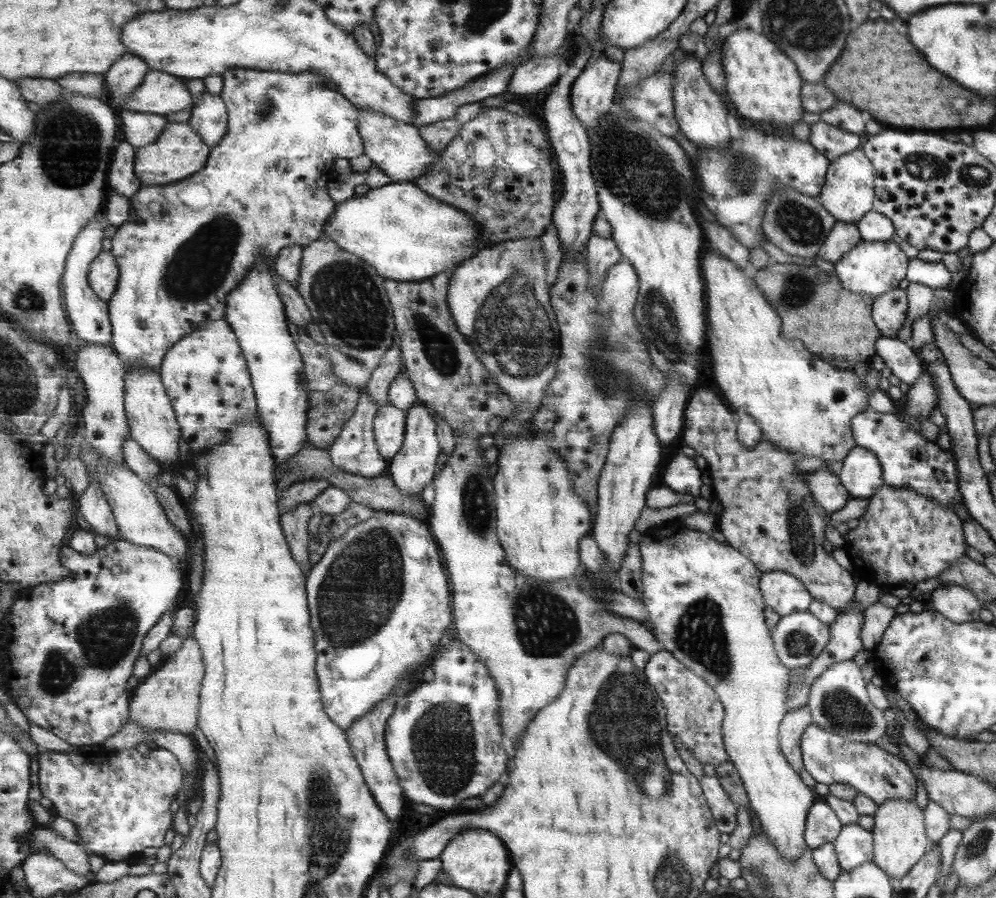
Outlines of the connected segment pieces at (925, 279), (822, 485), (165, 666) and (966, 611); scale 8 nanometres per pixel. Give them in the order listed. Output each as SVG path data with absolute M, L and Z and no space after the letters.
M919 258L909 259L908 272L905 278L908 282L923 284L927 288L946 289L951 284L951 271L941 262L923 262Z
M827 468L805 473L805 484L808 485L813 500L816 500L816 503L829 514L841 510L845 502L850 499L837 476L830 473Z
M192 634L185 640L177 642L177 649L171 656L156 667L145 679L139 682L132 691L130 704L130 721L138 726L144 726L146 730L161 730L165 732L192 734L197 728L202 733L200 726L201 691L206 677L206 664L201 650L201 645Z
M943 584L930 593L932 610L941 613L956 624L977 621L979 618L978 597L969 589L955 584Z

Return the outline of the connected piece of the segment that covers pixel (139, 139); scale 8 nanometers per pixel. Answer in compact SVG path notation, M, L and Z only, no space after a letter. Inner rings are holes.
M125 110L119 113L119 123L121 136L139 149L155 144L169 124L169 120L163 115Z

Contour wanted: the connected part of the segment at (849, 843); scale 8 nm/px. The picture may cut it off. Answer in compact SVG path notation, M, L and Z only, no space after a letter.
M856 823L842 825L832 846L841 871L849 872L873 859L872 835Z

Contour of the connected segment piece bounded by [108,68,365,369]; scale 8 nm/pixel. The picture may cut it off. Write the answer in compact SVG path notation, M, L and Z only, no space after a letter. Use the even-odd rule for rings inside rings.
M237 68L224 72L221 76L224 85L220 95L229 110L226 138L212 149L208 163L197 174L173 184L143 185L131 198L133 205L132 219L120 226L117 234L111 239L113 246L111 252L116 256L117 262L120 264L120 283L116 294L108 302L113 329L113 347L115 347L120 359L129 369L131 367L135 367L135 369L147 369L147 367L149 369L161 369L169 350L177 342L184 339L184 336L191 334L199 324L225 318L228 296L233 289L239 288L240 284L244 282L245 275L248 275L248 272L252 271L252 268L256 267L256 264L261 259L267 257L270 260L268 263L275 264L280 252L290 244L307 247L319 240L324 234L325 223L336 211L338 205L338 202L335 202L331 195L323 194L323 184L319 186L319 180L323 178L321 174L332 172L337 158L351 160L365 155L364 137L360 133L359 108L342 92L327 88L327 84L323 82L325 78L319 73L305 71L293 74ZM193 184L205 186L210 193L211 201L193 204L195 202L193 196L191 196L191 186Z

